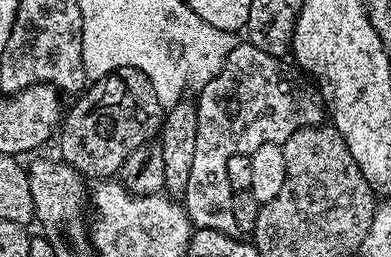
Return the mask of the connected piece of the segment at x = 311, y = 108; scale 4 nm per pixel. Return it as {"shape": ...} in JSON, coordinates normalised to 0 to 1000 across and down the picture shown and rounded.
{"shape":[[[634,160],[609,163],[606,187],[581,222],[575,265],[529,331],[512,342],[501,374],[504,498],[499,502],[499,615],[488,623],[488,689],[478,689],[478,735],[468,802],[496,887],[550,891],[560,907],[606,914],[601,844],[591,829],[596,735],[581,704],[581,626],[601,599],[645,603],[662,564],[716,556],[726,564],[754,518],[777,494],[808,494],[826,463],[826,389],[798,335],[788,339],[757,272],[737,276],[706,214],[673,206]]]}

